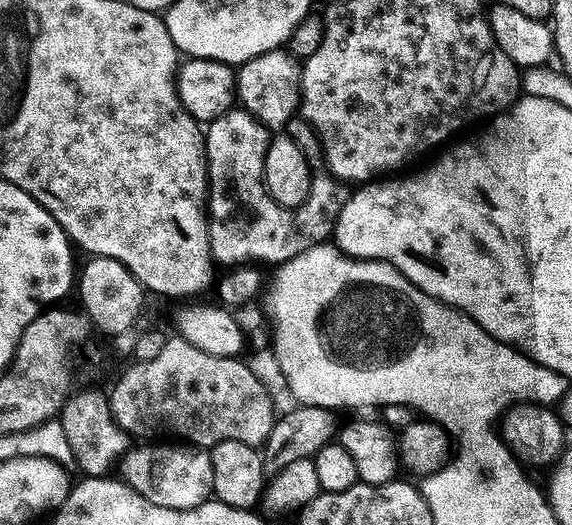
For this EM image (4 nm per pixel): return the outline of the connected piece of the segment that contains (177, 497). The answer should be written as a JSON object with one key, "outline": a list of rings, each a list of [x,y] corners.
{"outline":[[[143,444],[131,448],[121,460],[122,477],[137,493],[168,509],[197,508],[212,497],[214,468],[209,452],[179,444]]]}

